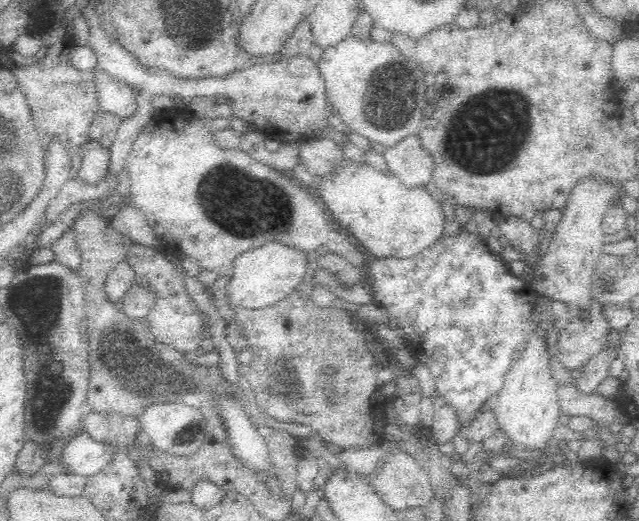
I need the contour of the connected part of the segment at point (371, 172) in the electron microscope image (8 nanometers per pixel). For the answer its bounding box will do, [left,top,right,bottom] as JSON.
[310,162,446,258]

